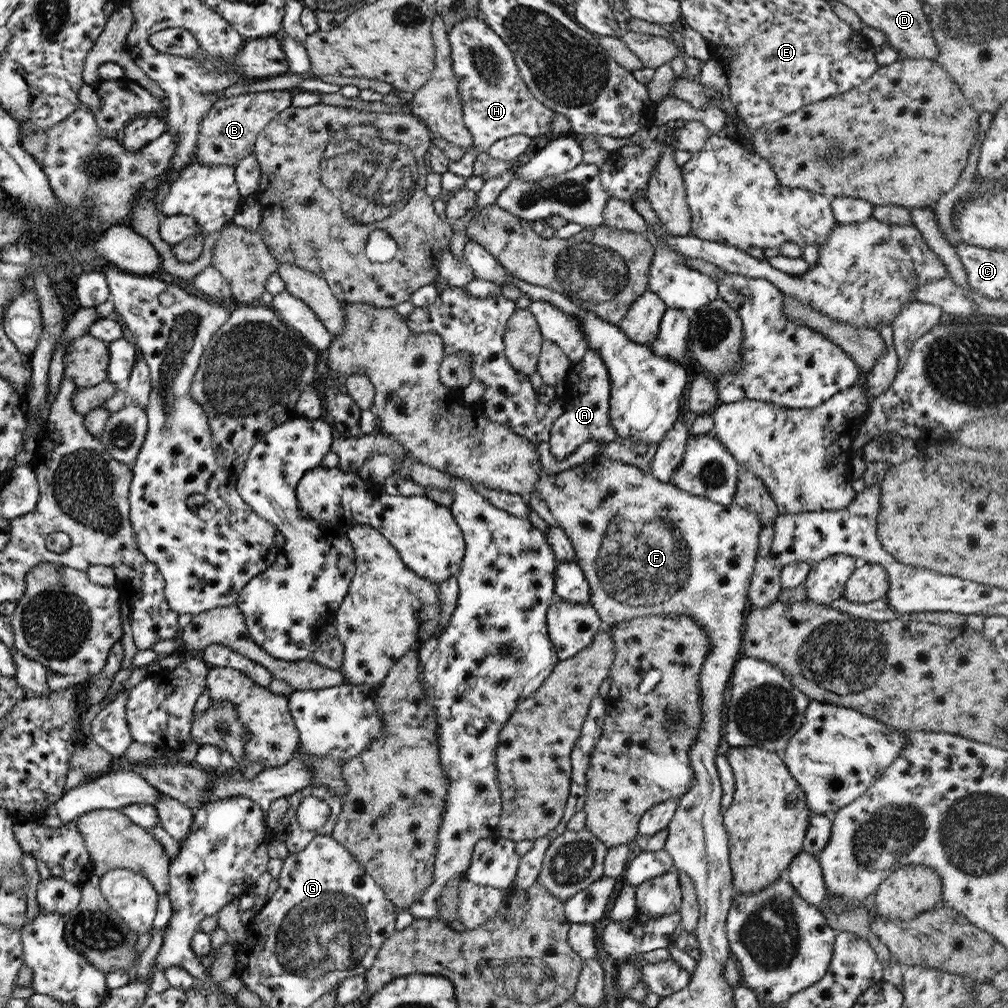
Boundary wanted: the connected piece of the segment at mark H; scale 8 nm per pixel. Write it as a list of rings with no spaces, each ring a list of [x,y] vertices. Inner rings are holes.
[[[478,16],[470,17],[452,26],[448,33],[448,40],[451,48],[452,70],[462,99],[463,121],[471,132],[473,146],[478,148],[478,153],[487,153],[494,143],[508,136],[524,135],[533,139],[539,134],[550,134],[549,128],[557,112],[542,104],[529,91],[518,72],[512,52],[494,30],[491,30]]]

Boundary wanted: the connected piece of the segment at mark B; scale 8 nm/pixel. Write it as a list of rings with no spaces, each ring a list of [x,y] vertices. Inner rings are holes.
[[[285,89],[243,93],[216,101],[200,120],[194,162],[236,167],[241,158],[253,154],[256,138],[278,112],[291,105],[292,95],[294,90]]]

